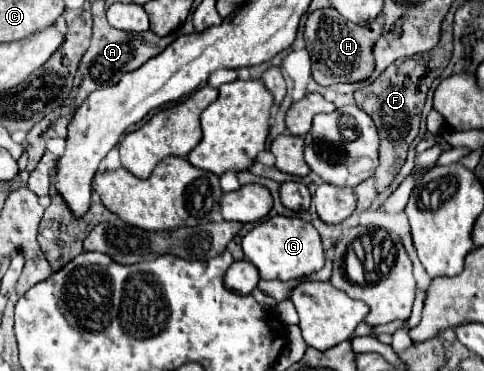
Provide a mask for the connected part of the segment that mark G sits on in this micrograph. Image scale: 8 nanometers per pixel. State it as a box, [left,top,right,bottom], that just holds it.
[242,218,324,280]

